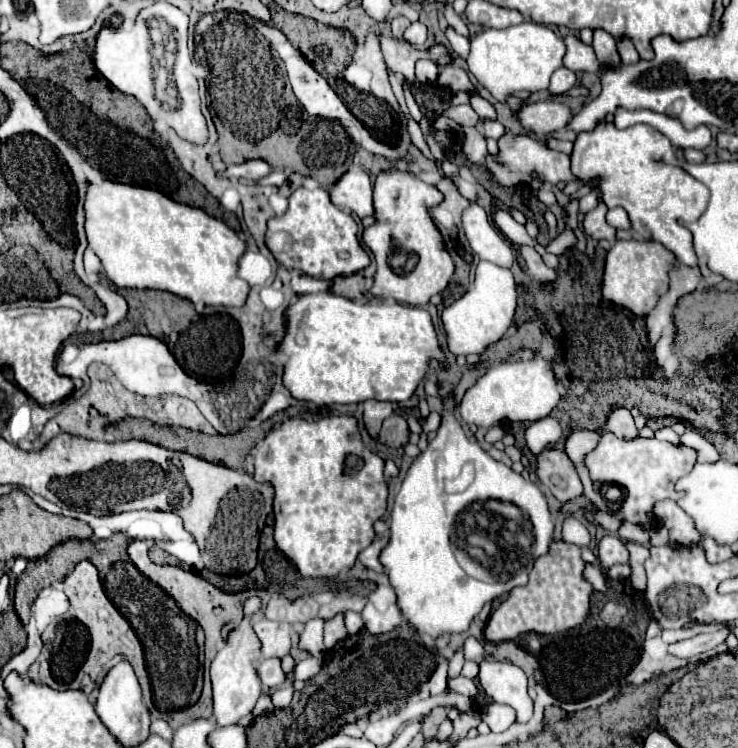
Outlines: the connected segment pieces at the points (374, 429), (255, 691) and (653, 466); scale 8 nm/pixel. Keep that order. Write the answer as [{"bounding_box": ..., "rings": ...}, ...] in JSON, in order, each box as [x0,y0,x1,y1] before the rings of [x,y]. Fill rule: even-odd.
[{"bounding_box":[364,400,392,438],"rings":[[[366,400],[364,402],[364,424],[370,432],[372,438],[378,436],[378,430],[384,422],[384,418],[388,418],[392,414],[392,404],[390,402],[378,402],[378,400]]]},{"bounding_box":[210,620,262,726],"rings":[[[242,620],[228,632],[224,646],[218,650],[210,666],[210,680],[214,692],[214,718],[220,726],[236,724],[242,716],[248,716],[252,712],[262,692],[258,670],[254,666],[258,660],[260,660],[260,640],[252,630],[252,624],[248,620]]]},{"bounding_box":[560,432,698,532],"rings":[[[604,432],[598,446],[584,456],[588,474],[592,482],[604,482],[604,484],[616,484],[626,492],[626,498],[622,500],[620,508],[614,512],[606,512],[602,508],[596,508],[594,504],[588,502],[588,498],[582,494],[574,500],[568,500],[562,504],[560,512],[570,516],[576,510],[586,510],[592,514],[592,518],[606,530],[606,532],[618,532],[624,522],[642,526],[646,530],[656,528],[656,514],[654,514],[654,504],[660,500],[678,500],[684,492],[676,490],[676,480],[682,476],[688,476],[696,464],[698,452],[686,444],[672,444],[672,442],[662,442],[656,438],[642,438],[636,436],[632,440],[622,440],[616,438],[612,432]]]}]

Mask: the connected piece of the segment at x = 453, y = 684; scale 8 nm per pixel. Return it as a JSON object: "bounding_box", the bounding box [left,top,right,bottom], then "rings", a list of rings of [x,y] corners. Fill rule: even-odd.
{"bounding_box":[448,676,478,698],"rings":[[[456,676],[456,678],[448,678],[448,690],[452,692],[458,692],[458,694],[464,694],[468,698],[474,698],[478,694],[476,690],[476,684],[464,676]]]}

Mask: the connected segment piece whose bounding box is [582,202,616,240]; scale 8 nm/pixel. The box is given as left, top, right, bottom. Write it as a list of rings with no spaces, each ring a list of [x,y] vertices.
[[[600,202],[598,208],[590,210],[590,212],[584,216],[582,226],[584,226],[584,232],[586,232],[588,236],[592,236],[592,238],[596,238],[596,240],[614,240],[614,232],[616,232],[616,230],[608,226],[608,222],[606,222],[606,212],[608,212],[608,208]]]

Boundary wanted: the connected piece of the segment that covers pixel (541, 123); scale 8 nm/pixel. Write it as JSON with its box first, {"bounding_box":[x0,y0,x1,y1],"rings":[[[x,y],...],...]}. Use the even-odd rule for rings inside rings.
{"bounding_box":[514,100,572,136],"rings":[[[540,100],[524,104],[514,112],[514,116],[522,128],[526,128],[536,136],[542,136],[562,130],[568,124],[568,118],[572,118],[572,112],[564,104]]]}

